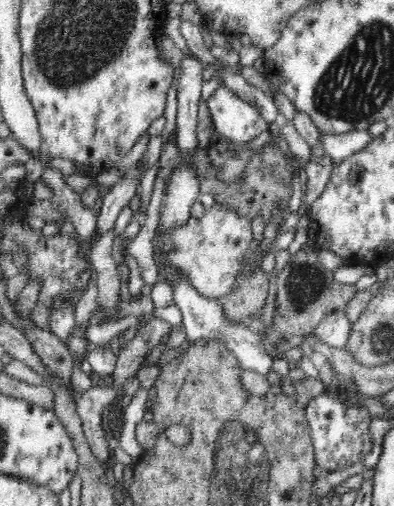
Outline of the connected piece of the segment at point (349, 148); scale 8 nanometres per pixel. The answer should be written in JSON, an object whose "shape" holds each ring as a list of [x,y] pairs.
{"shape":[[[352,131],[342,135],[322,135],[321,144],[334,162],[340,162],[349,158],[373,140],[373,137],[367,131]]]}

